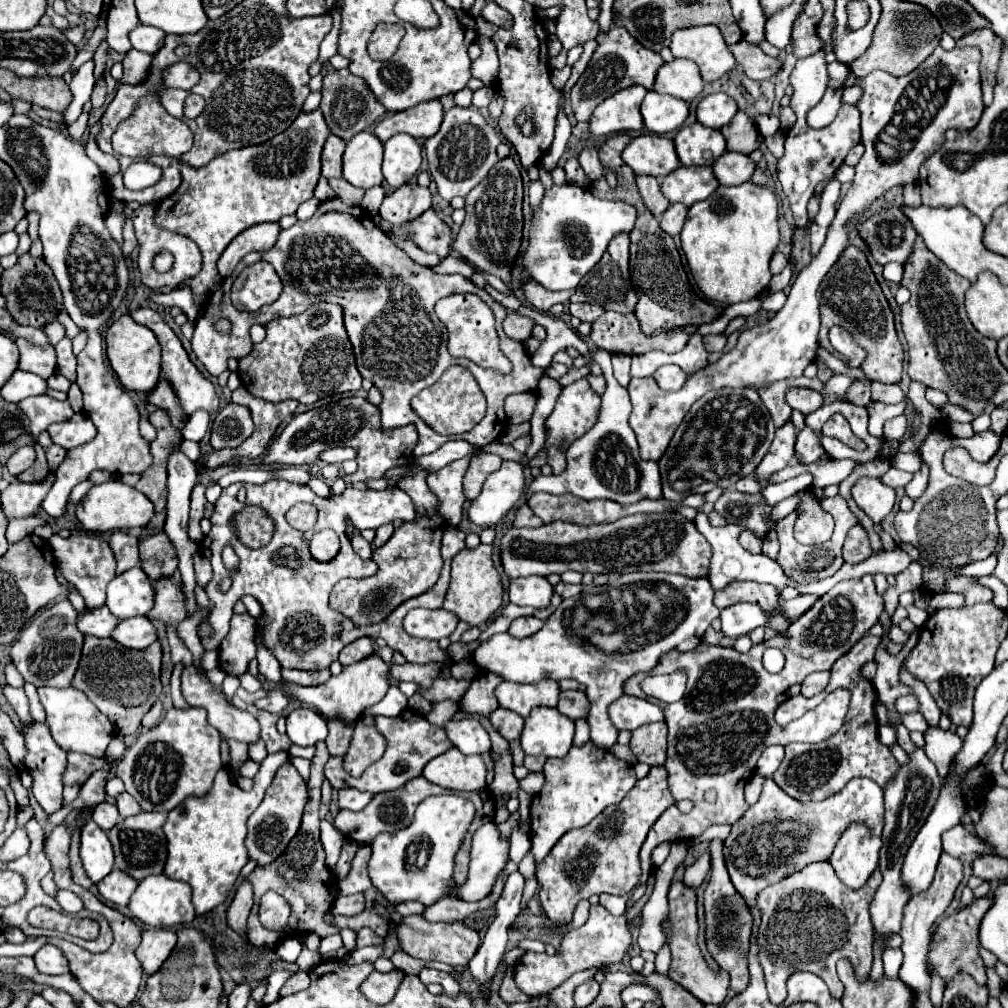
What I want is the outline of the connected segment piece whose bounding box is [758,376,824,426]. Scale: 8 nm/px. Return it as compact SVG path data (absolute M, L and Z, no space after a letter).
M806 376L772 382L770 386L758 390L760 396L762 396L762 402L764 402L766 408L772 412L772 420L774 420L776 426L782 426L782 424L790 418L792 408L790 408L788 402L786 402L786 392L788 392L790 388L794 388L794 386L798 386L798 388L810 388L810 390L818 390L818 392L824 390L824 384L822 384L818 378L810 380L810 378L806 378Z

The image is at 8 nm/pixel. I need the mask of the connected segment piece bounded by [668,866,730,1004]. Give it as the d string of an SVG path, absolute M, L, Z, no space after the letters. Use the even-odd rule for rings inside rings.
M678 866L672 886L668 890L668 902L670 902L670 950L672 950L672 966L668 976L680 984L684 990L688 990L692 996L696 996L704 1004L722 1004L726 1000L726 992L730 986L730 976L724 970L712 970L708 962L702 958L698 948L698 918L696 918L696 888L690 888L682 880L684 866Z

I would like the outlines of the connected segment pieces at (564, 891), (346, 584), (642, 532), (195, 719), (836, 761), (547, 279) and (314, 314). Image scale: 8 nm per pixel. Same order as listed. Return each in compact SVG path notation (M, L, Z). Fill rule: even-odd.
M652 766L648 776L638 780L634 788L624 796L620 804L614 804L596 816L586 828L570 830L558 840L558 856L550 856L538 864L538 898L544 914L556 922L566 924L572 920L572 912L582 898L592 894L616 894L626 896L640 882L640 848L646 840L650 826L660 818L674 798L668 790L664 766ZM596 832L596 834L590 834Z
M418 474L414 478L406 478L398 484L416 504L418 518L414 522L402 524L392 538L378 550L372 552L372 560L378 564L378 572L369 578L356 580L345 578L338 582L330 594L330 604L344 616L352 618L354 624L374 624L386 618L392 610L397 608L408 598L414 598L428 588L434 586L434 582L440 576L442 570L442 558L440 558L440 538L446 526L444 520L436 512L436 500L434 494L426 486L426 474ZM380 568L380 572L379 572ZM369 598L375 599L377 610L364 612L364 600ZM362 608L362 609L360 609Z
M660 512L660 514L634 514L620 518L610 524L594 524L590 528L582 528L578 524L544 524L540 528L510 528L500 542L500 562L504 572L510 578L518 576L548 576L562 574L566 570L576 572L592 572L592 574L610 574L620 576L626 572L676 572L690 578L708 576L710 564L710 544L696 530L694 522L682 518L676 512Z
M204 708L168 710L158 726L142 732L138 740L124 752L124 756L116 764L116 776L122 778L126 792L138 800L142 810L170 812L170 808L178 806L186 796L202 796L210 790L216 772L222 768L220 740L220 732L208 724Z
M866 634L850 648L850 652L846 652L846 656L838 658L838 662L832 668L832 678L820 694L822 696L820 702L838 688L846 688L852 694L844 728L838 734L834 734L830 740L824 740L820 744L788 744L786 746L786 756L772 778L788 796L800 802L826 800L838 794L852 778L870 778L884 788L888 780L898 772L896 758L878 740L878 722L874 716L874 700L876 700L874 686L872 682L860 676L862 664L874 658L874 648L878 646L878 640L880 640L878 636Z
M552 184L550 190L544 192L542 202L532 208L532 222L530 222L530 238L528 248L518 256L516 264L520 264L524 270L528 270L530 278L542 284L546 290L574 290L578 286L578 280L582 280L594 264L602 258L608 242L618 232L630 232L636 220L636 210L626 202L616 200L600 200L590 194L590 190L574 186L574 184Z
M326 302L308 308L304 314L276 318L266 324L266 338L260 344L254 344L248 356L238 360L238 376L252 396L258 396L268 402L282 402L292 398L300 400L300 404L314 404L334 392L356 392L362 388L362 376L356 370L352 344L342 324L342 308Z

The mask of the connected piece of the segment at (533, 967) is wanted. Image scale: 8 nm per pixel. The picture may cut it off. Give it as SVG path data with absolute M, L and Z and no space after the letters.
M600 904L590 906L590 916L588 916L586 924L580 926L578 930L572 930L570 934L566 934L554 956L548 956L546 952L542 952L542 954L526 952L514 964L516 985L530 996L546 994L554 988L554 976L556 976L556 986L560 986L564 980L568 980L572 974L576 974L580 970L588 970L594 966L608 968L612 964L622 962L630 944L632 944L632 934L630 934L625 914L612 916Z

